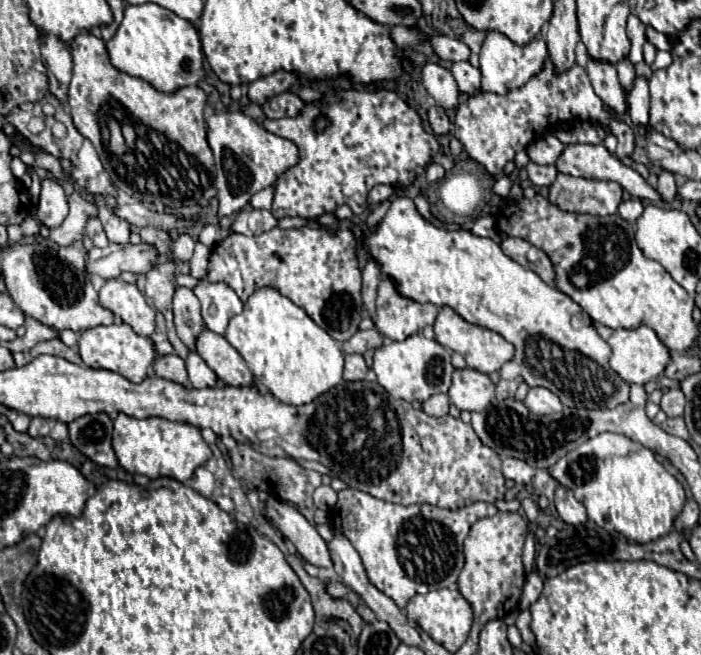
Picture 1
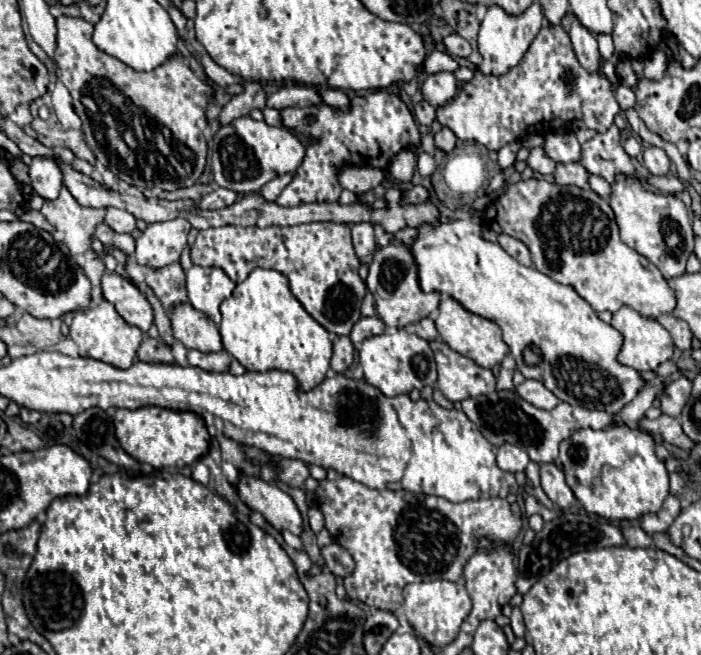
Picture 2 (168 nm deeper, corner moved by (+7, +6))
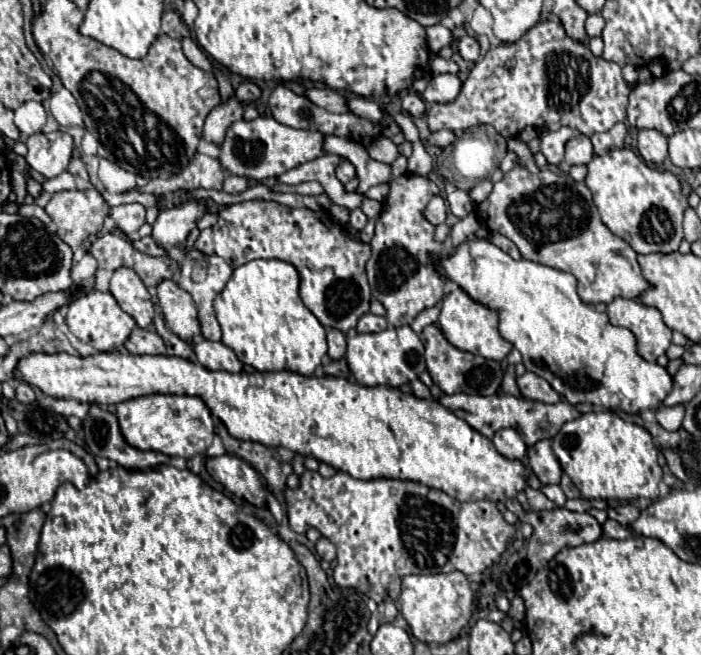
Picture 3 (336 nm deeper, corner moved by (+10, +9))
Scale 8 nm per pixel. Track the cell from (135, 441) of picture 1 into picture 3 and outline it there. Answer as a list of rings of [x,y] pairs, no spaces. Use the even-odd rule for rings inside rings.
[[[143,395],[123,403],[117,403],[117,419],[123,437],[129,445],[143,451],[159,451],[169,457],[191,459],[197,453],[205,453],[209,437],[213,439],[211,411],[199,397],[189,395]]]

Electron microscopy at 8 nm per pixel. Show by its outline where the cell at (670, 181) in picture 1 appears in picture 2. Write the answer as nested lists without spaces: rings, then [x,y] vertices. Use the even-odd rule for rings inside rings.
[[[650,146],[644,150],[644,166],[648,168],[650,174],[666,176],[668,168],[670,168],[670,158],[664,154],[664,150]]]

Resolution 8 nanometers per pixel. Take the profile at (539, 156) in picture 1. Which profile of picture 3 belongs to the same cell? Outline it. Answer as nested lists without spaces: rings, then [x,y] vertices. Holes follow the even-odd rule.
[[[579,135],[567,143],[565,161],[569,165],[587,165],[591,159],[593,159],[593,145],[589,137]]]

